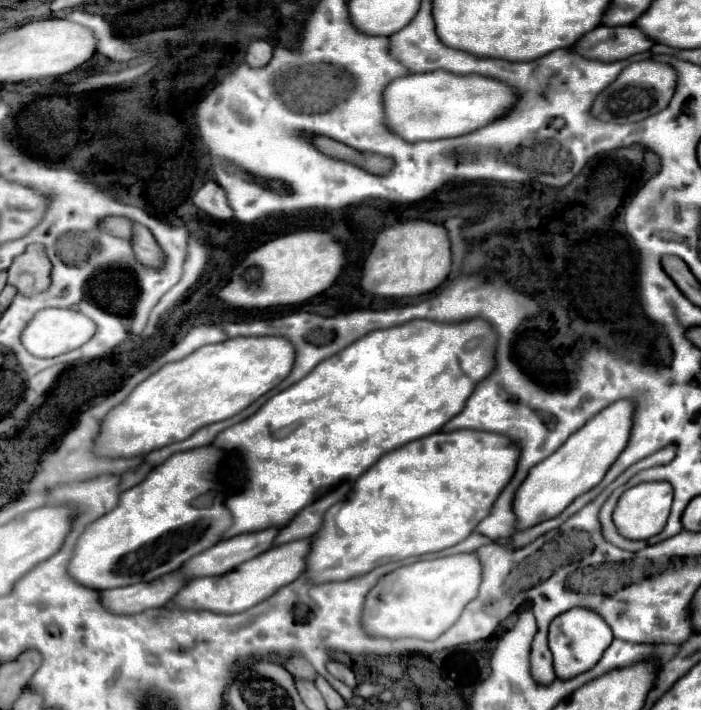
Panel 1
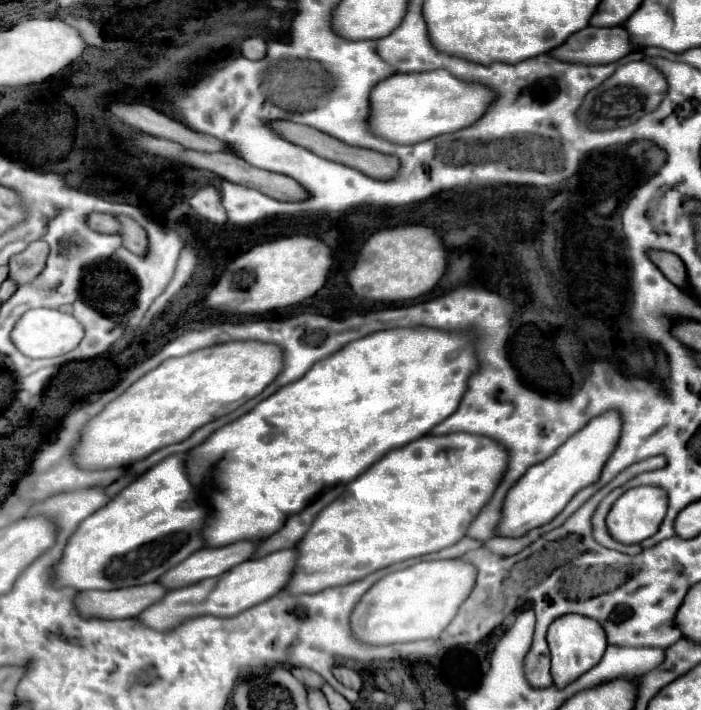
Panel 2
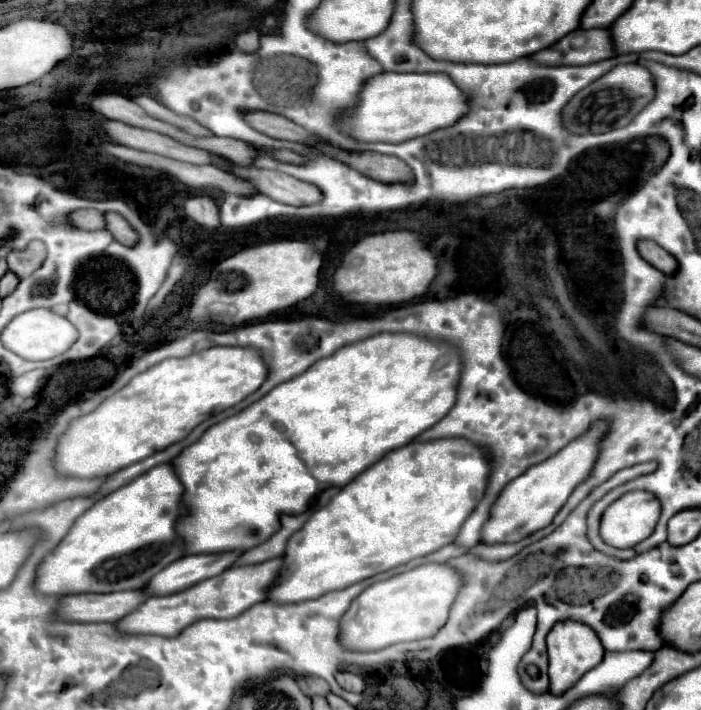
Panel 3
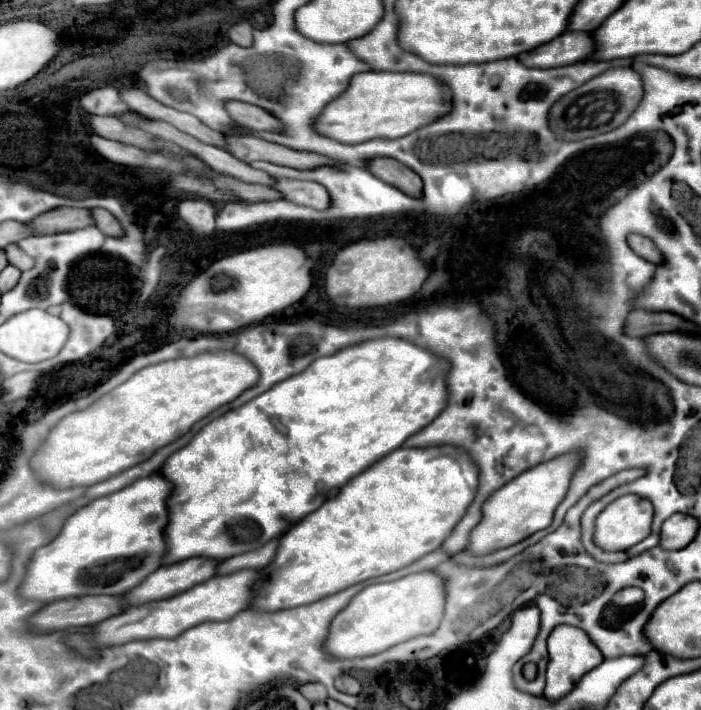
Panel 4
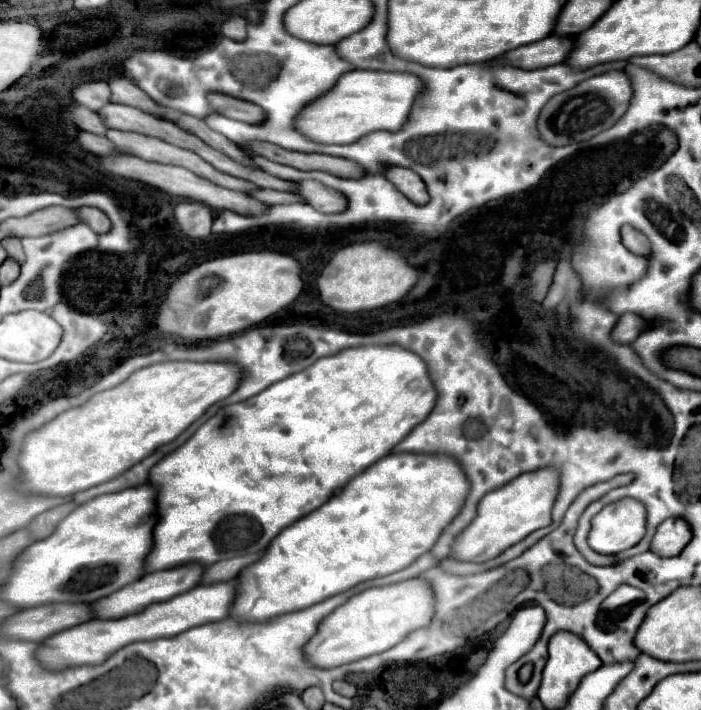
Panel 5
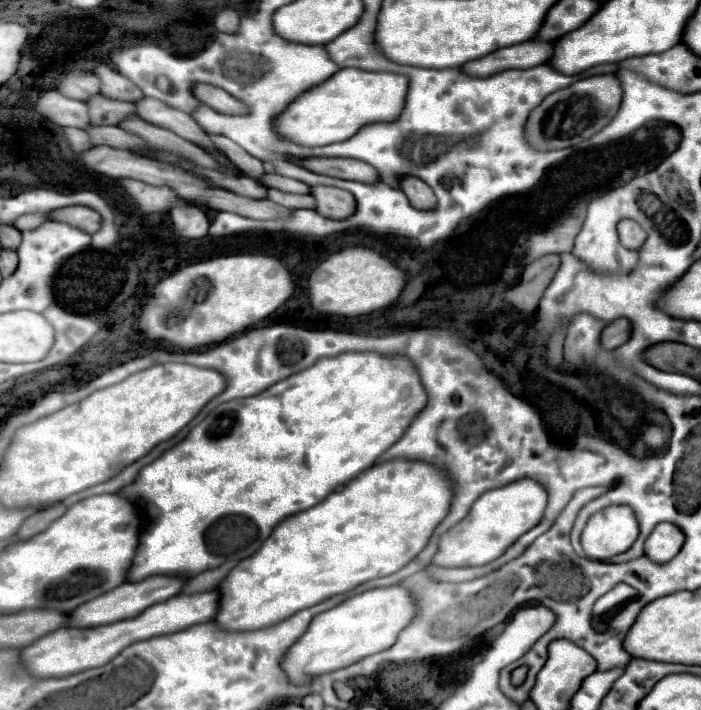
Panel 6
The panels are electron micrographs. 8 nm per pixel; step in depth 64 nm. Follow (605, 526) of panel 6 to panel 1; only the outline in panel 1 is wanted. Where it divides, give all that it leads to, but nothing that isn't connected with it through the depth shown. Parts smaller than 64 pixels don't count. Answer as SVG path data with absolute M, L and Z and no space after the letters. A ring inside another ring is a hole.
M660 480L642 482L642 484L626 490L614 510L614 524L616 524L618 532L626 538L632 538L632 540L646 540L650 536L656 536L666 526L672 498L674 498L672 486L668 482L660 482Z

